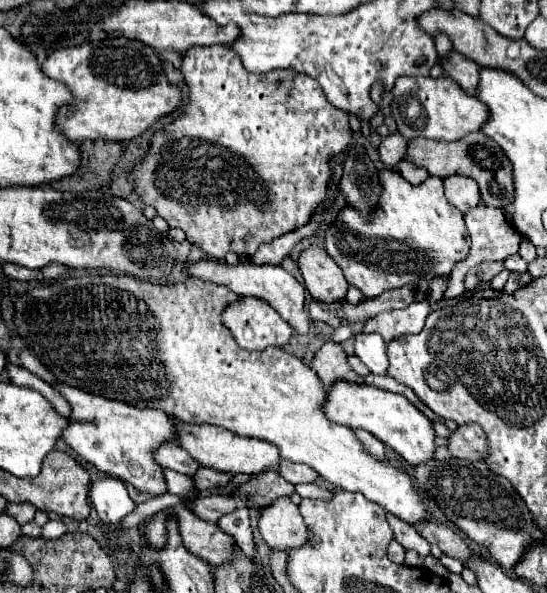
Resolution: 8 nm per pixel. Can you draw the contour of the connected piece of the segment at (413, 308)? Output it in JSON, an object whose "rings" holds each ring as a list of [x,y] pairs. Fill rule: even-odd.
{"rings":[[[426,301],[412,303],[406,309],[386,311],[368,319],[362,327],[362,333],[378,333],[382,335],[382,339],[386,339],[386,343],[390,343],[396,337],[422,331],[428,313],[430,313],[430,305]]]}

